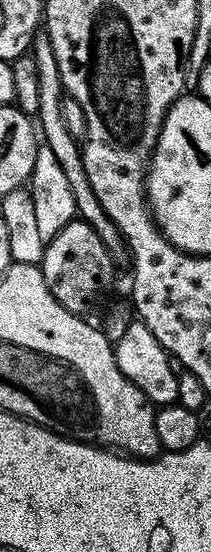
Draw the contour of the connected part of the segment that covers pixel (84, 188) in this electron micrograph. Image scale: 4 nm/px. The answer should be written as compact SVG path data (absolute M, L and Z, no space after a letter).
M45 30L35 31L32 54L36 61L36 73L40 76L40 105L36 122L38 122L39 129L42 130L41 142L48 149L52 149L56 162L64 169L64 178L68 180L68 186L72 189L72 197L76 197L77 218L81 222L92 225L92 229L96 229L96 237L100 237L100 241L104 241L104 249L108 249L110 258L114 260L115 264L129 264L130 255L126 251L126 243L122 239L122 234L116 229L116 225L108 217L108 213L104 213L104 209L100 209L100 201L96 201L96 193L92 193L92 185L88 182L88 175L84 173L79 140L74 139L72 133L68 133L68 129L64 129L64 113L60 113L64 88L60 69L56 65L56 53L52 53L52 41L46 36Z

